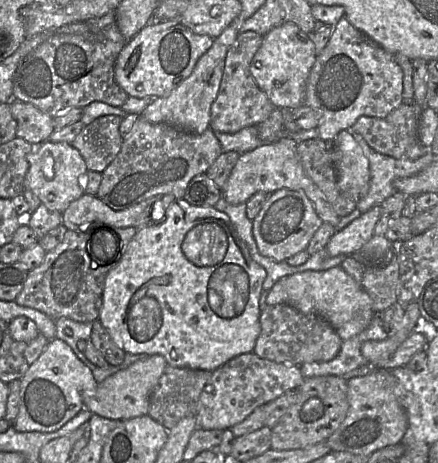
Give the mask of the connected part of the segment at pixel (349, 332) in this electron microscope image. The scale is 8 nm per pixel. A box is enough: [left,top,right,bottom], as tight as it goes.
[268,266,375,341]

